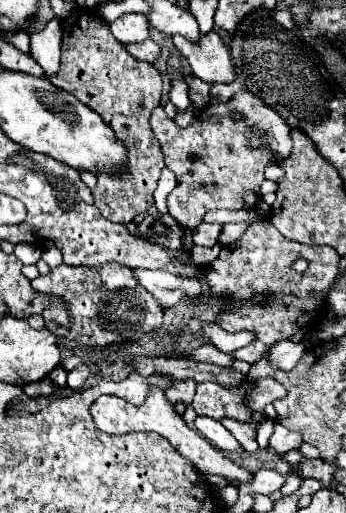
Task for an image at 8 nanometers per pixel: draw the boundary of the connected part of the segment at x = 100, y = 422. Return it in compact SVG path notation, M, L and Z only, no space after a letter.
M152 388L146 402L136 408L132 404L128 404L126 400L120 400L116 396L100 396L92 408L90 408L90 414L94 418L94 424L102 430L102 432L108 432L108 434L128 434L128 432L140 432L140 430L148 430L148 432L158 432L162 434L182 456L186 456L188 460L194 462L194 466L204 474L204 476L210 476L210 474L216 474L216 476L222 476L228 480L228 484L232 486L238 486L238 484L246 484L250 480L254 480L254 474L248 472L246 468L242 468L240 464L228 460L220 450L216 450L212 444L208 444L202 436L198 436L192 428L186 426L186 422L182 420L182 416L168 404L164 392L160 388Z

